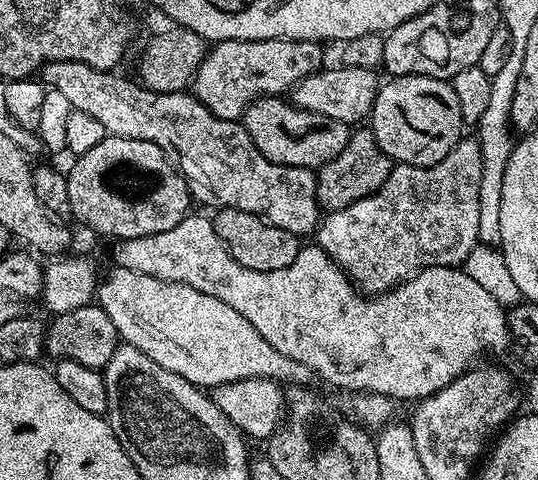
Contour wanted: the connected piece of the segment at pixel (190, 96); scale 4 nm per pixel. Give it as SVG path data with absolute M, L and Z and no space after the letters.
M57 60L46 62L41 71L44 86L62 92L68 98L72 110L86 112L94 116L106 128L113 138L132 138L133 140L149 140L166 152L168 158L175 163L175 169L182 174L187 186L191 189L191 197L196 203L204 202L210 208L241 208L241 212L253 212L261 216L269 224L277 224L277 228L285 228L285 232L293 232L300 236L314 231L321 221L321 207L315 195L316 175L305 168L277 164L269 160L253 144L249 132L238 121L221 120L201 104L194 93L158 94L146 90L138 81L130 82L122 78L119 72L110 70L94 70L89 64L81 64L77 60Z

